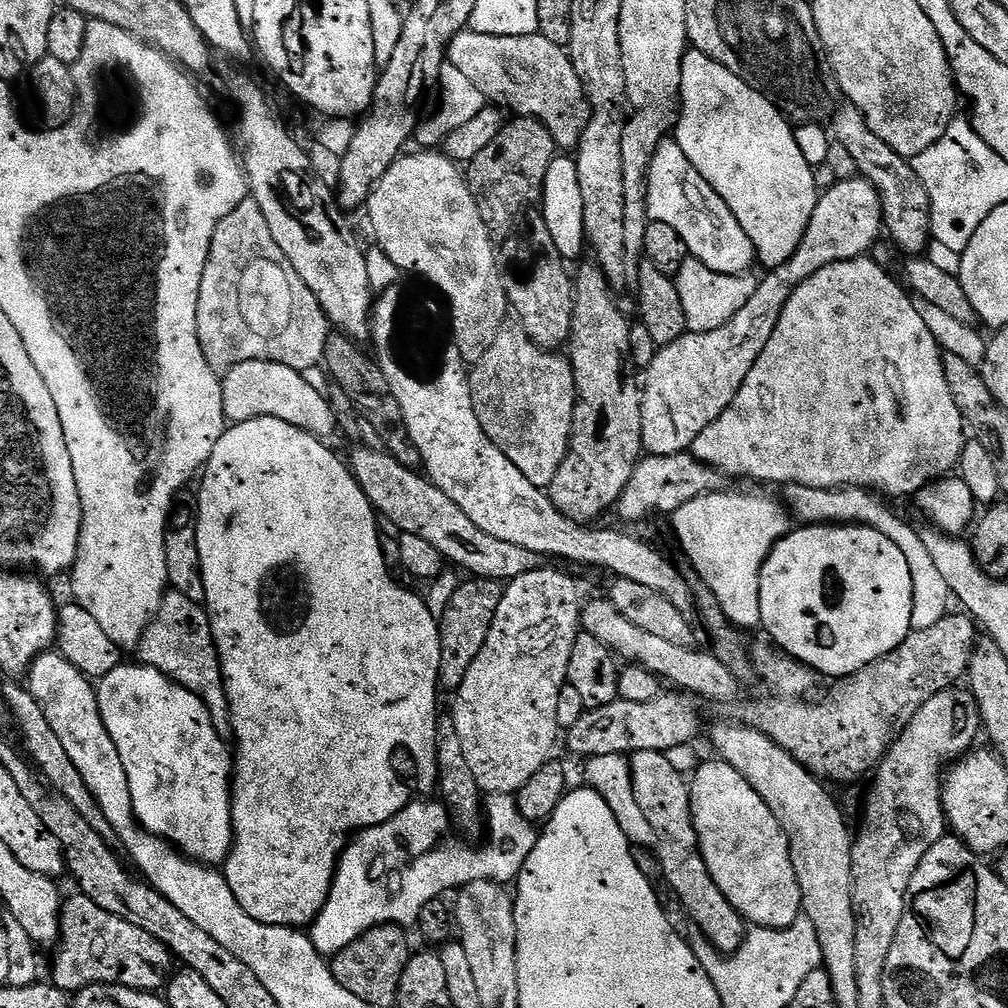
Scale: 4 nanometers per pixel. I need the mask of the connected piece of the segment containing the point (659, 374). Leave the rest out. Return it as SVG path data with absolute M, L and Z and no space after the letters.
M857 178L854 180L837 180L830 191L823 193L814 206L814 214L810 218L810 226L806 226L806 234L794 250L794 254L782 262L780 268L773 268L767 273L765 280L761 279L756 286L756 293L726 322L726 326L718 326L718 330L705 332L685 332L674 342L663 345L660 352L648 364L648 373L642 380L642 442L643 451L649 456L669 456L691 449L694 438L710 426L734 402L738 390L742 390L742 382L746 382L746 374L754 370L754 362L758 362L758 354L766 350L766 342L770 342L770 334L774 334L774 326L778 326L778 318L782 310L794 294L794 290L822 270L839 260L859 260L865 254L871 253L882 236L884 228L884 207L880 205L880 196L876 187L870 181Z

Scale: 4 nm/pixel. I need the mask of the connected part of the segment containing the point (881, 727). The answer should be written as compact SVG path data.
M949 614L927 630L909 632L890 654L853 676L843 677L825 704L807 704L809 701L804 698L773 695L772 700L737 703L735 719L769 736L803 768L825 782L867 777L887 754L898 726L907 724L934 694L965 679L978 628L971 616L959 615Z

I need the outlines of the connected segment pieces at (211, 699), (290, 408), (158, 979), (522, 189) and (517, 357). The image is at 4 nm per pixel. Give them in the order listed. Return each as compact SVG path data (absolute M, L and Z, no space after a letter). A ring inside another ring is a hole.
M171 590L165 592L158 610L152 615L152 621L149 622L142 634L138 645L139 652L139 663L158 670L170 677L178 686L188 690L190 694L197 696L208 707L208 712L212 715L212 721L218 734L222 737L229 735L232 719L228 714L228 695L224 690L224 675L220 670L220 656L216 653L212 627L208 625L208 613L201 605L186 598L186 594L178 594Z
M265 360L242 362L229 368L222 376L225 421L241 424L253 420L255 416L278 418L317 438L328 438L331 432L337 431L334 412L328 405L327 395L321 390L319 392L308 378L305 373L295 372L290 366Z
M83 894L75 895L69 900L67 897L58 909L58 943L55 945L56 957L52 960L51 983L67 994L75 994L88 984L117 984L135 992L163 989L174 972L174 957L167 946L154 938L154 934L146 934L142 926L134 926L126 922L126 918L118 918L118 914L110 914L110 910L102 910L98 902L90 902Z
M512 118L505 123L498 138L490 142L483 156L467 161L468 186L472 189L474 202L483 214L488 231L493 237L507 237L511 233L508 231L512 228L512 216L519 217L525 211L523 208L527 204L537 203L537 193L528 192L524 183L540 186L546 178L546 172L552 160L555 160L557 156L556 143L554 138L550 138L550 130L546 130L546 126L542 126L537 120L531 118ZM495 184L501 184L504 188L492 188ZM515 184L520 185L512 188Z
M505 326L501 328L498 338L494 338L494 346L482 354L477 364L471 365L468 378L474 414L478 414L478 422L486 438L490 438L490 442L494 442L494 446L498 446L498 450L502 450L502 454L506 454L506 458L510 458L510 462L514 462L514 466L526 474L535 488L547 489L554 482L554 474L558 474L558 466L568 453L568 439L576 405L576 383L569 357L560 355L564 354L539 348L523 328Z

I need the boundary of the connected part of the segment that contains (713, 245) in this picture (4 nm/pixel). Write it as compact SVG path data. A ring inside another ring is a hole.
M665 138L660 143L648 167L648 219L666 222L666 226L671 226L678 233L678 238L682 238L682 242L688 248L689 257L710 266L710 270L718 274L743 276L751 269L748 268L751 264L757 263L756 251L750 238L746 238L746 230L738 226L738 218L734 218L730 206L722 202L722 198L710 186L710 182L706 182L706 178L702 178L702 174L694 170L690 158L682 154L682 146L678 146L675 138Z

